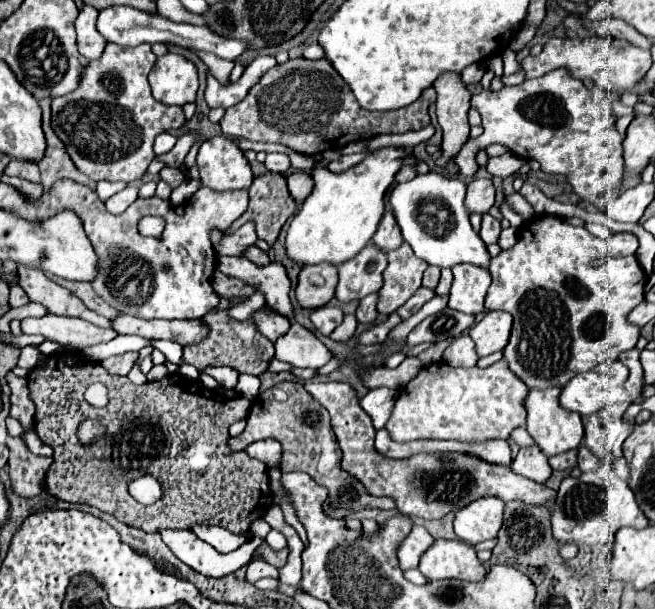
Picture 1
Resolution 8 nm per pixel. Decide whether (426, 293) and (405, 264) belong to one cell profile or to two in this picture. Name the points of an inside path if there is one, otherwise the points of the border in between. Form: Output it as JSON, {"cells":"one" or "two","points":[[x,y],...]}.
{"cells":"two","points":[[396,313],[396,310],[398,308],[401,308],[412,296],[414,296],[414,294],[416,294],[416,292],[421,287],[423,287]]}

